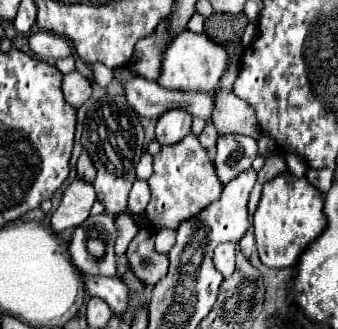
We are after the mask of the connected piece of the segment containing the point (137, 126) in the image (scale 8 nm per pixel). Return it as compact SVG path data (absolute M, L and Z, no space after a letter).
M105 95L99 101L93 101L87 109L81 143L87 149L95 169L97 179L93 181L97 201L103 203L107 215L119 215L127 207L127 197L131 185L135 183L135 167L143 153L143 127L135 115L135 111L127 105L125 95L111 97Z

